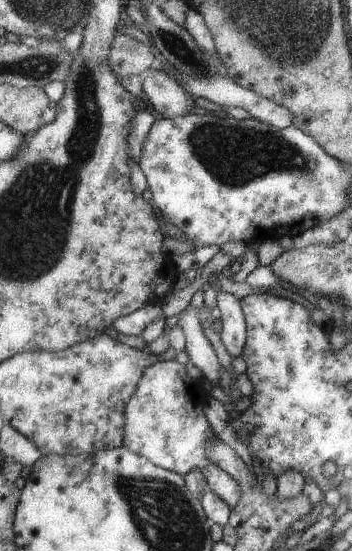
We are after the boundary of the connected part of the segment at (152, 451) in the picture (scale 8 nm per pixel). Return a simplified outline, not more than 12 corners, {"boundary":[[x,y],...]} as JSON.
{"boundary":[[175,359],[125,406],[122,445],[179,475],[200,469],[232,508],[239,483],[207,459],[207,396]]}

